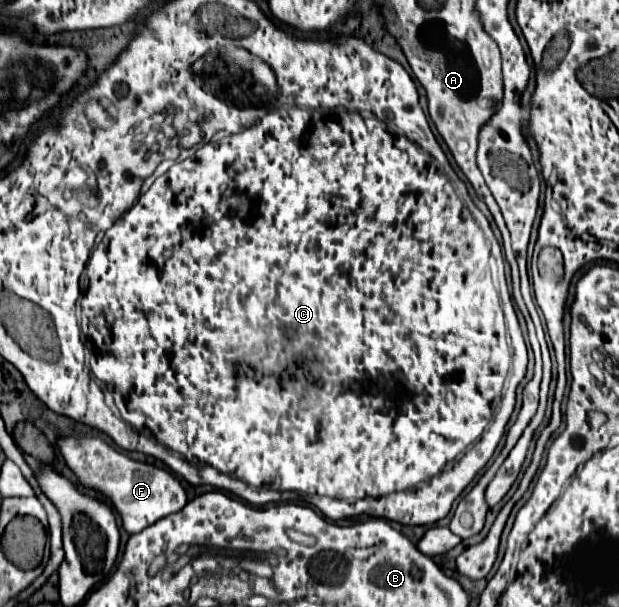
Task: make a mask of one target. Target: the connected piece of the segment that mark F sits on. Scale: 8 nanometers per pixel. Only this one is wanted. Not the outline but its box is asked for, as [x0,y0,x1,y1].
[58,437,186,535]

